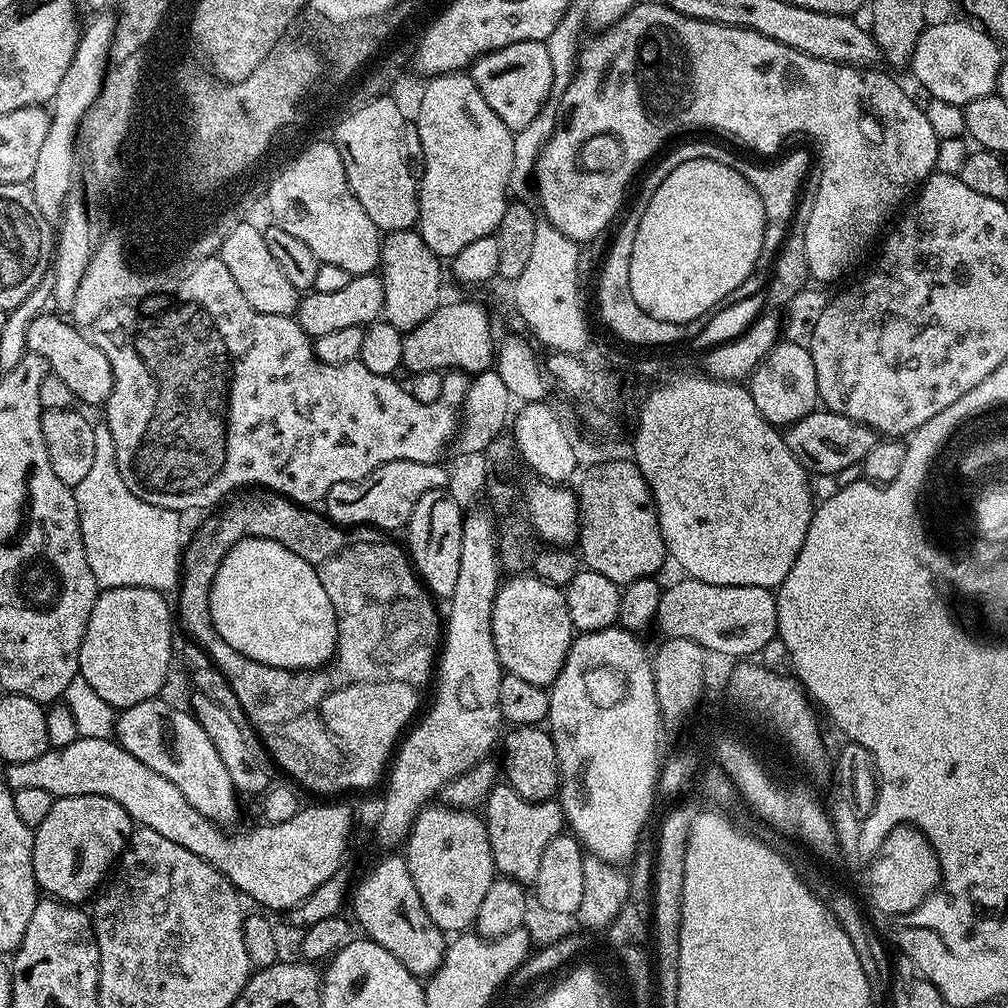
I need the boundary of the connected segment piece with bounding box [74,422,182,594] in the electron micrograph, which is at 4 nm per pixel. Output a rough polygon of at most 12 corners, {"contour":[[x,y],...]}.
{"contour":[[107,424],[74,495],[101,589],[181,578],[181,513],[130,494]]}

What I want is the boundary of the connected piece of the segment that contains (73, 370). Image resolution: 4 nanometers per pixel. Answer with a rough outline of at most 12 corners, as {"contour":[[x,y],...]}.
{"contour":[[59,315],[30,322],[27,351],[46,358],[81,405],[112,389],[106,354]]}

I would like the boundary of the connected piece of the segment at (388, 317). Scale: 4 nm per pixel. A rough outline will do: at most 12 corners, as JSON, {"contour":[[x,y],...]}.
{"contour":[[419,231],[380,245],[383,319],[401,334],[440,307],[441,257]]}

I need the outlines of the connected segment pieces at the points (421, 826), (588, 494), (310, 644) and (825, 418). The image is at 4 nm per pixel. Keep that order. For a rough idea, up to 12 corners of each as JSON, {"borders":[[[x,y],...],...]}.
{"borders":[[[429,806],[406,841],[434,926],[460,934],[498,873],[472,810]],[[631,459],[581,475],[578,555],[626,585],[666,561]],[[261,536],[209,594],[222,642],[319,669],[336,615],[313,561]],[[814,410],[783,433],[809,473],[863,465],[878,433]]]}

